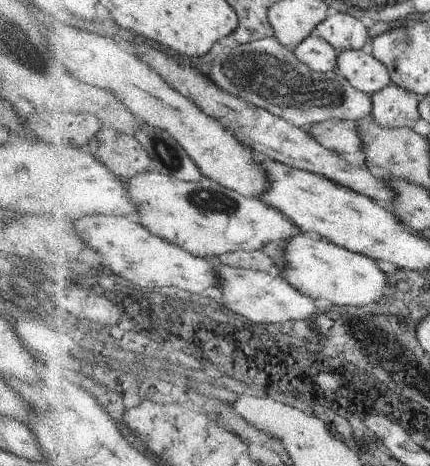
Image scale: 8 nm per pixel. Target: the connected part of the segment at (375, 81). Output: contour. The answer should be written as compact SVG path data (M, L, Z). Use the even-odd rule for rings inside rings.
M343 50L337 59L337 71L359 91L372 96L391 83L386 64L363 50Z

